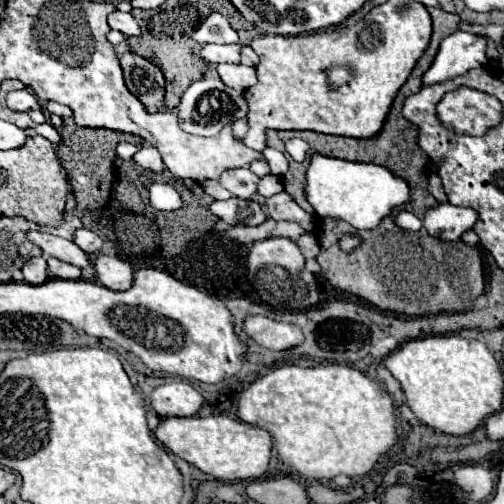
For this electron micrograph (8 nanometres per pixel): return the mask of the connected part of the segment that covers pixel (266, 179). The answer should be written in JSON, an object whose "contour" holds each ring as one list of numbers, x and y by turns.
{"contour":[[269,174,269,176,263,176,261,178,261,182,259,182,259,194,261,196,269,198,269,196,275,196,279,192,283,192,283,184,281,184,281,178,279,176]]}

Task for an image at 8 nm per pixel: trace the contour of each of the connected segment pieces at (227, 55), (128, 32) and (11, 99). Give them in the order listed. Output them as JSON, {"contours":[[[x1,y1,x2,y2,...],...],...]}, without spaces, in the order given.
{"contours":[[[205,44,201,50,201,58,207,64,221,64,221,62,237,64,239,54,241,54,241,44]],[[117,10,111,12,109,14,109,26,113,30,123,32,125,36,139,36,141,34,137,20,131,14,125,14,125,12,117,12]],[[15,90,7,94,7,104,17,112,27,112,29,108,41,108,37,98,29,90]]]}

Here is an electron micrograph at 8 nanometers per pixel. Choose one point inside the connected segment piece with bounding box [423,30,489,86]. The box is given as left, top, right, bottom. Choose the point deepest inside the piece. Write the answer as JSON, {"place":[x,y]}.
{"place":[460,52]}

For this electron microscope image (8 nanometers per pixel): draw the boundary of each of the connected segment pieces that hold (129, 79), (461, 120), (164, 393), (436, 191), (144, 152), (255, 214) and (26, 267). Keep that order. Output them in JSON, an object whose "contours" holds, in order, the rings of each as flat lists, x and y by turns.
{"contours":[[[125,52,121,56,121,68,125,74,125,84,131,94,135,94,147,112,161,112,163,106,163,94,165,94,165,76,159,66,153,62,133,54]],[[461,86,443,96,437,104,437,116,459,134,485,134,501,122,501,108,495,96]],[[177,380,177,382,157,386,151,392,149,402,151,402,151,408,161,418,195,416,197,410,201,408,203,396,187,380]],[[435,172,429,176,429,192,433,194,433,198,435,198,439,204,445,204,445,202,447,202,447,196,445,196,445,192,443,192,441,180,439,180,439,176,437,176]],[[149,144,141,146,139,152,133,156,133,160,135,160,141,168,145,168,145,170,149,170,149,172,159,172,159,170,163,170,163,160,161,160,161,156,159,156,159,152,157,152,155,146,149,146]],[[229,198,225,202,213,202,211,212,227,222,229,226,257,226,265,222,265,214,257,202,241,200,241,198]],[[41,256,41,258,31,258,23,264,23,276,25,276,25,282,29,284,43,284,47,282,49,278,49,272,47,270,47,260]]]}

